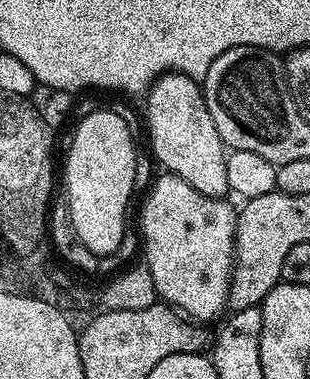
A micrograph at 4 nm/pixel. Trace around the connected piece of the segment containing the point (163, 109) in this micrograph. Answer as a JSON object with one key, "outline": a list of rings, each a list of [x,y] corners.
{"outline":[[[165,72],[156,77],[146,93],[148,99],[148,136],[152,139],[152,152],[160,164],[165,164],[167,171],[173,176],[182,178],[198,194],[224,198],[229,195],[226,182],[226,146],[214,126],[214,118],[210,118],[210,110],[204,101],[204,89],[197,81],[181,72]]]}

